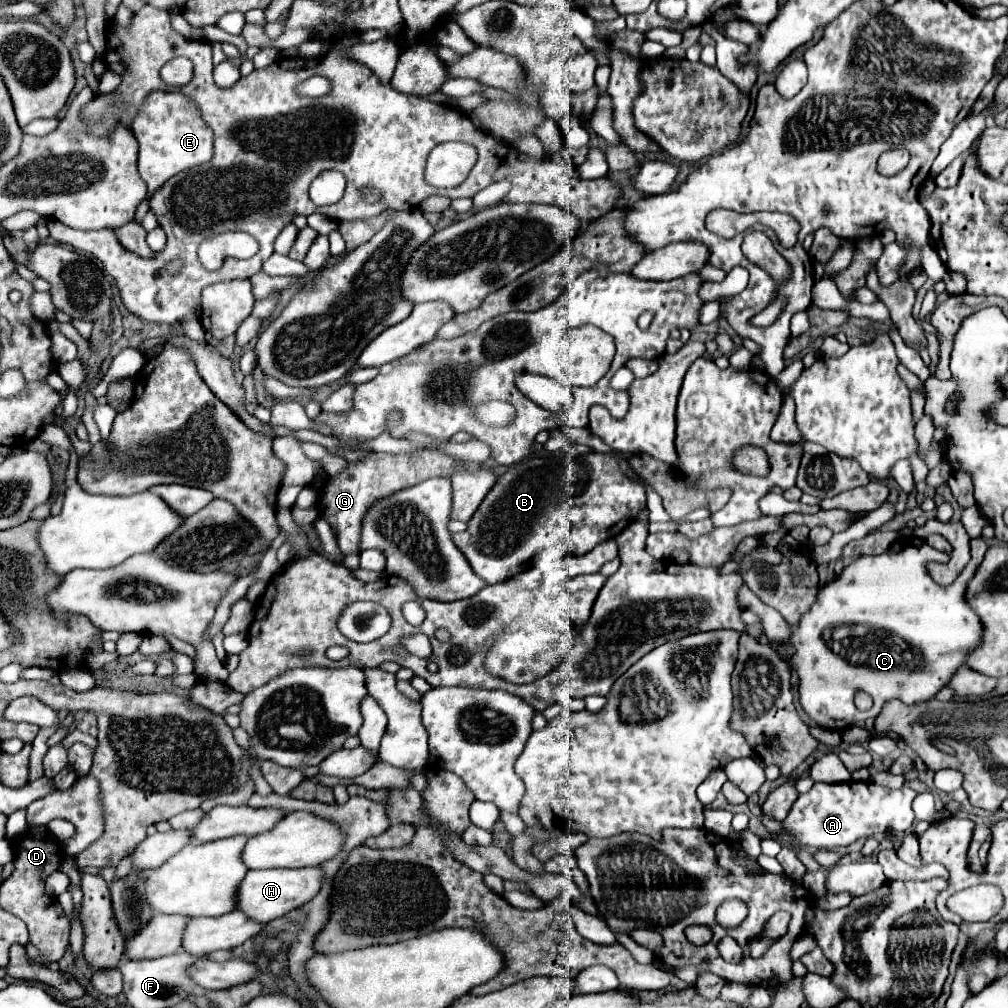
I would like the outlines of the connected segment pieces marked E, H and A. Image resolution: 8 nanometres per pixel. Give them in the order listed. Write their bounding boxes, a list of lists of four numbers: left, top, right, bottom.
[[133,92,213,196],[239,868,323,922],[785,782,917,850]]

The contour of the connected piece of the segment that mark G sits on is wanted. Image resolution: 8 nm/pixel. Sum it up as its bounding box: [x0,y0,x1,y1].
[319,450,455,556]

